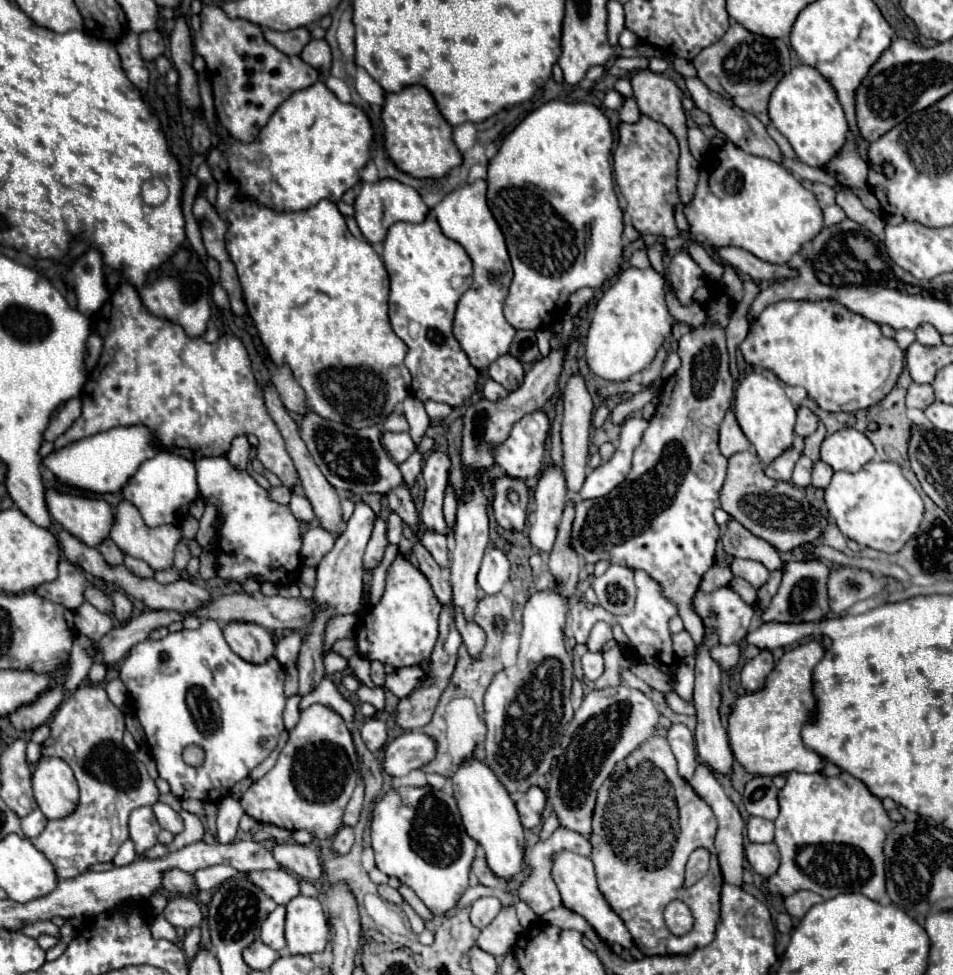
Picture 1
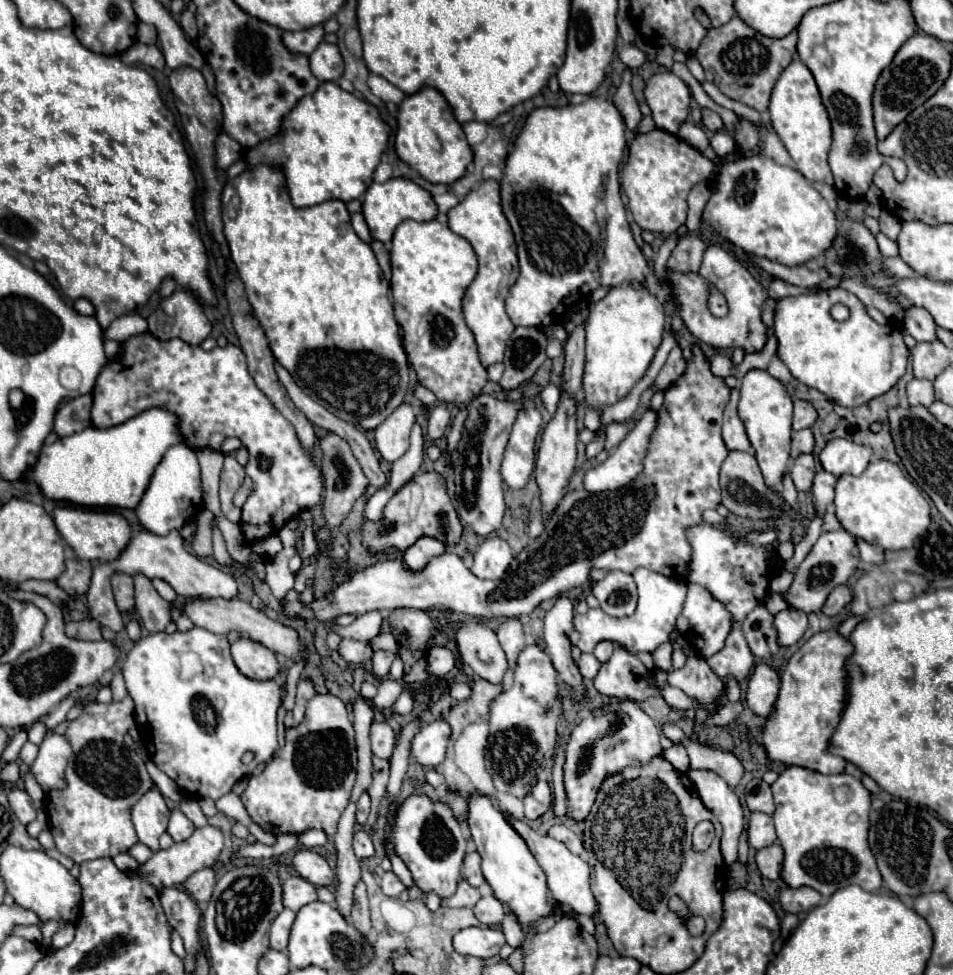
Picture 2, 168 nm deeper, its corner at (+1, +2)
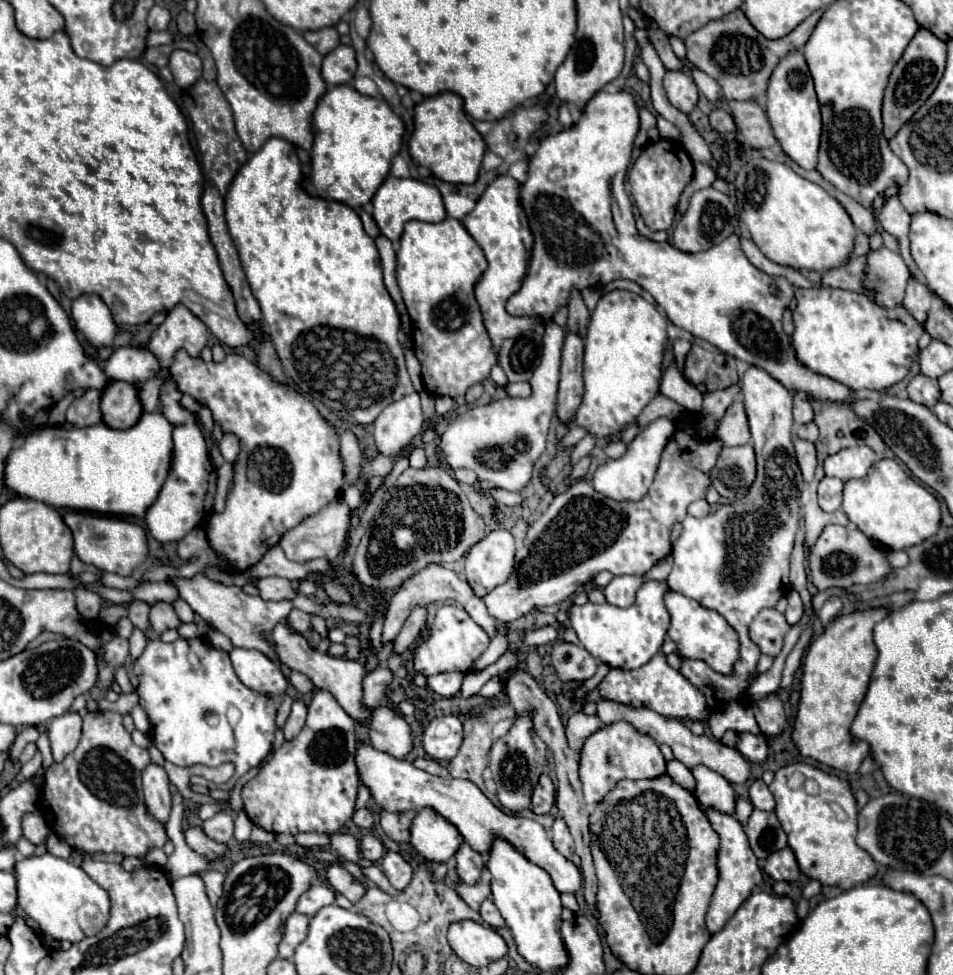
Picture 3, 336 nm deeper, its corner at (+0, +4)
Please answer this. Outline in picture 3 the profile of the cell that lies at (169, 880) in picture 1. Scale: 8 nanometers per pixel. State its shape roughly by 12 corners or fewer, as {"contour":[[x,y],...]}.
{"contour":[[209,869],[201,873],[211,905],[221,897],[225,875]]}

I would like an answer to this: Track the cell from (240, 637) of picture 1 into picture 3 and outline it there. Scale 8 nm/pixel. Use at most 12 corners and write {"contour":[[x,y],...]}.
{"contour":[[235,647],[237,677],[253,691],[287,689],[281,667],[257,649]]}

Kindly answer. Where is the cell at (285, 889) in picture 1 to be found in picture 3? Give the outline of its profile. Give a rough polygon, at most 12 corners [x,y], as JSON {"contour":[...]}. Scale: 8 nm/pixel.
{"contour":[[311,885],[297,901],[297,913],[313,917],[335,901],[327,885]]}

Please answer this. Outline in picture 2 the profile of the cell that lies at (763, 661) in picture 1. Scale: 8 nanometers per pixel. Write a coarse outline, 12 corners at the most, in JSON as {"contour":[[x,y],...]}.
{"contour":[[756,665],[748,681],[748,707],[760,717],[774,713],[778,673]]}

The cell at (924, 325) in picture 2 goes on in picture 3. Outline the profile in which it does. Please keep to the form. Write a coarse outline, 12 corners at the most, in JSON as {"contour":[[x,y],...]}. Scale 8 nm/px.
{"contour":[[913,277],[903,307],[925,327],[933,293]]}

